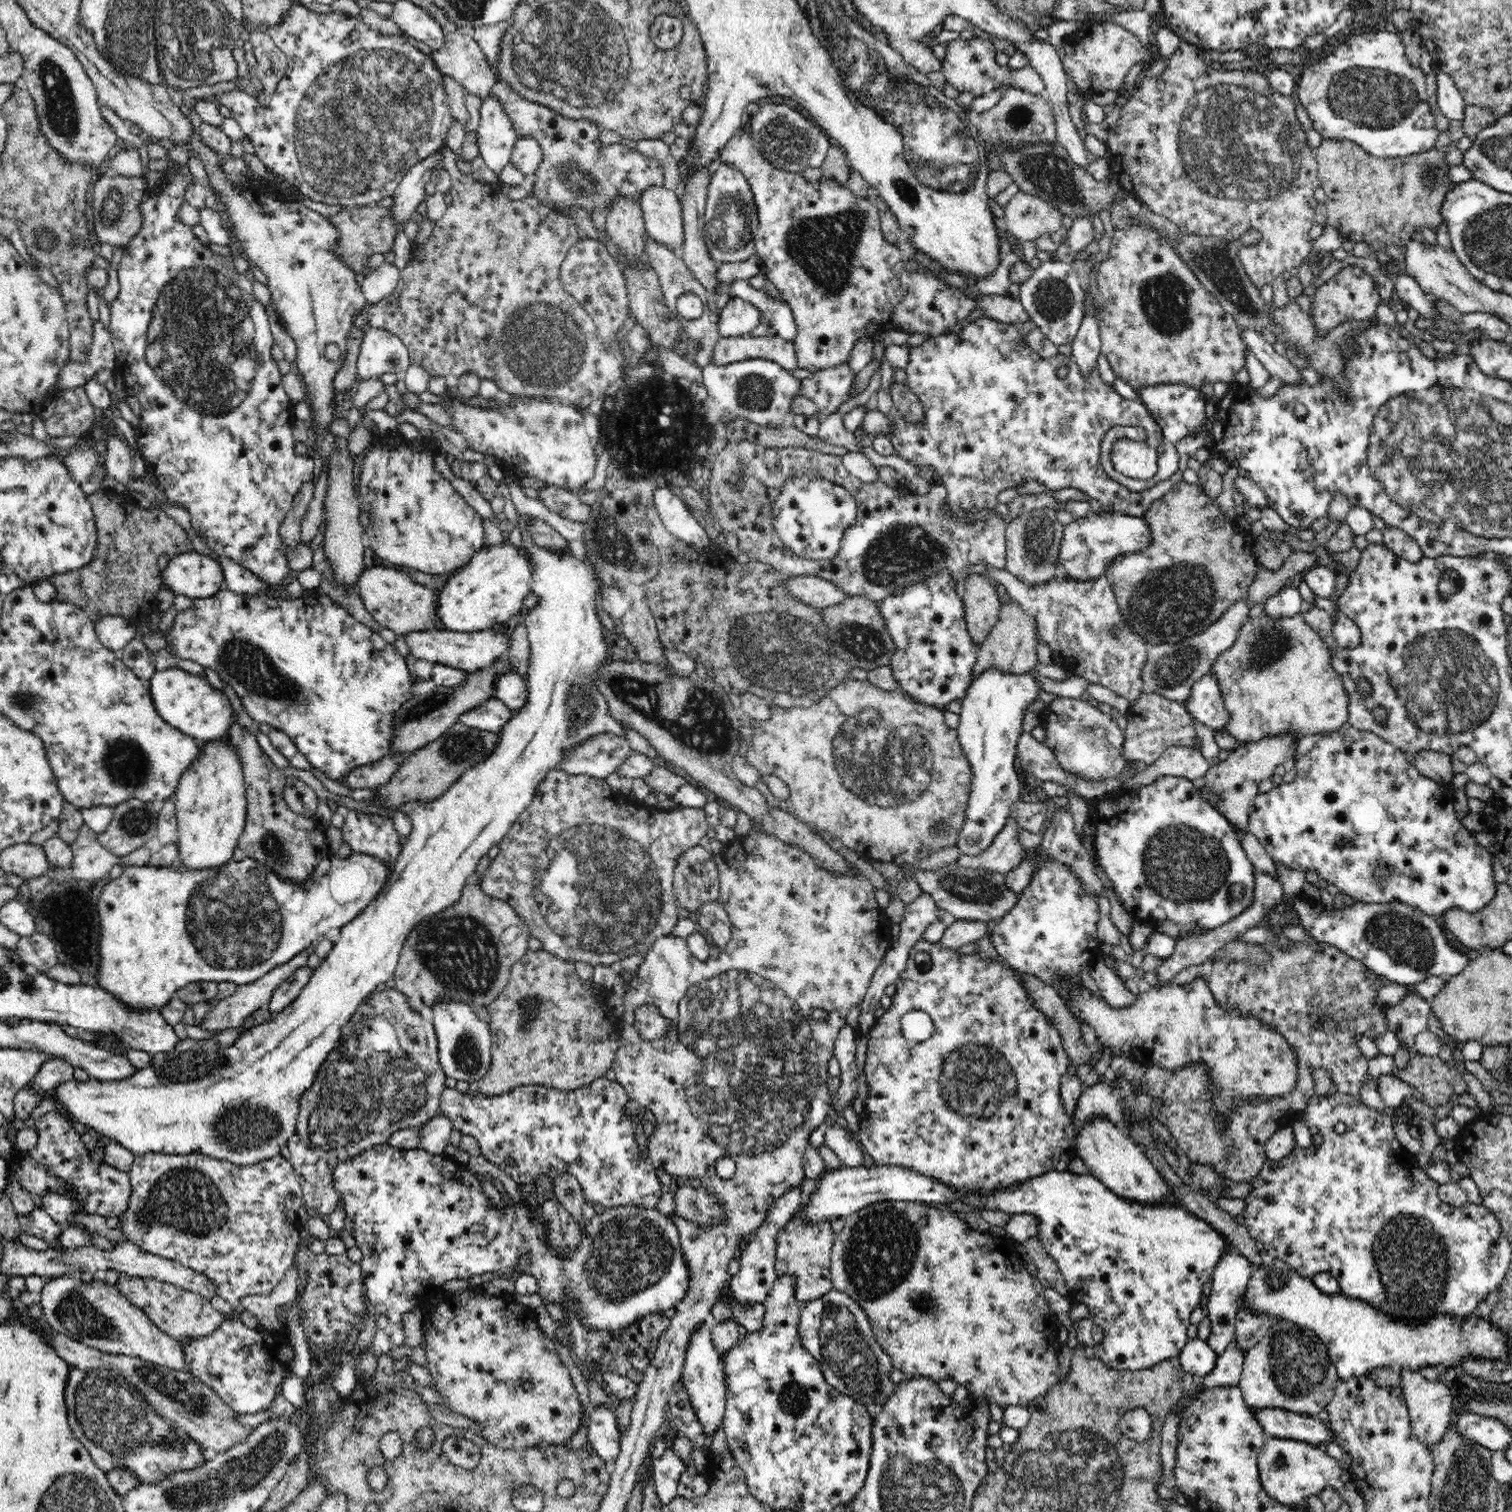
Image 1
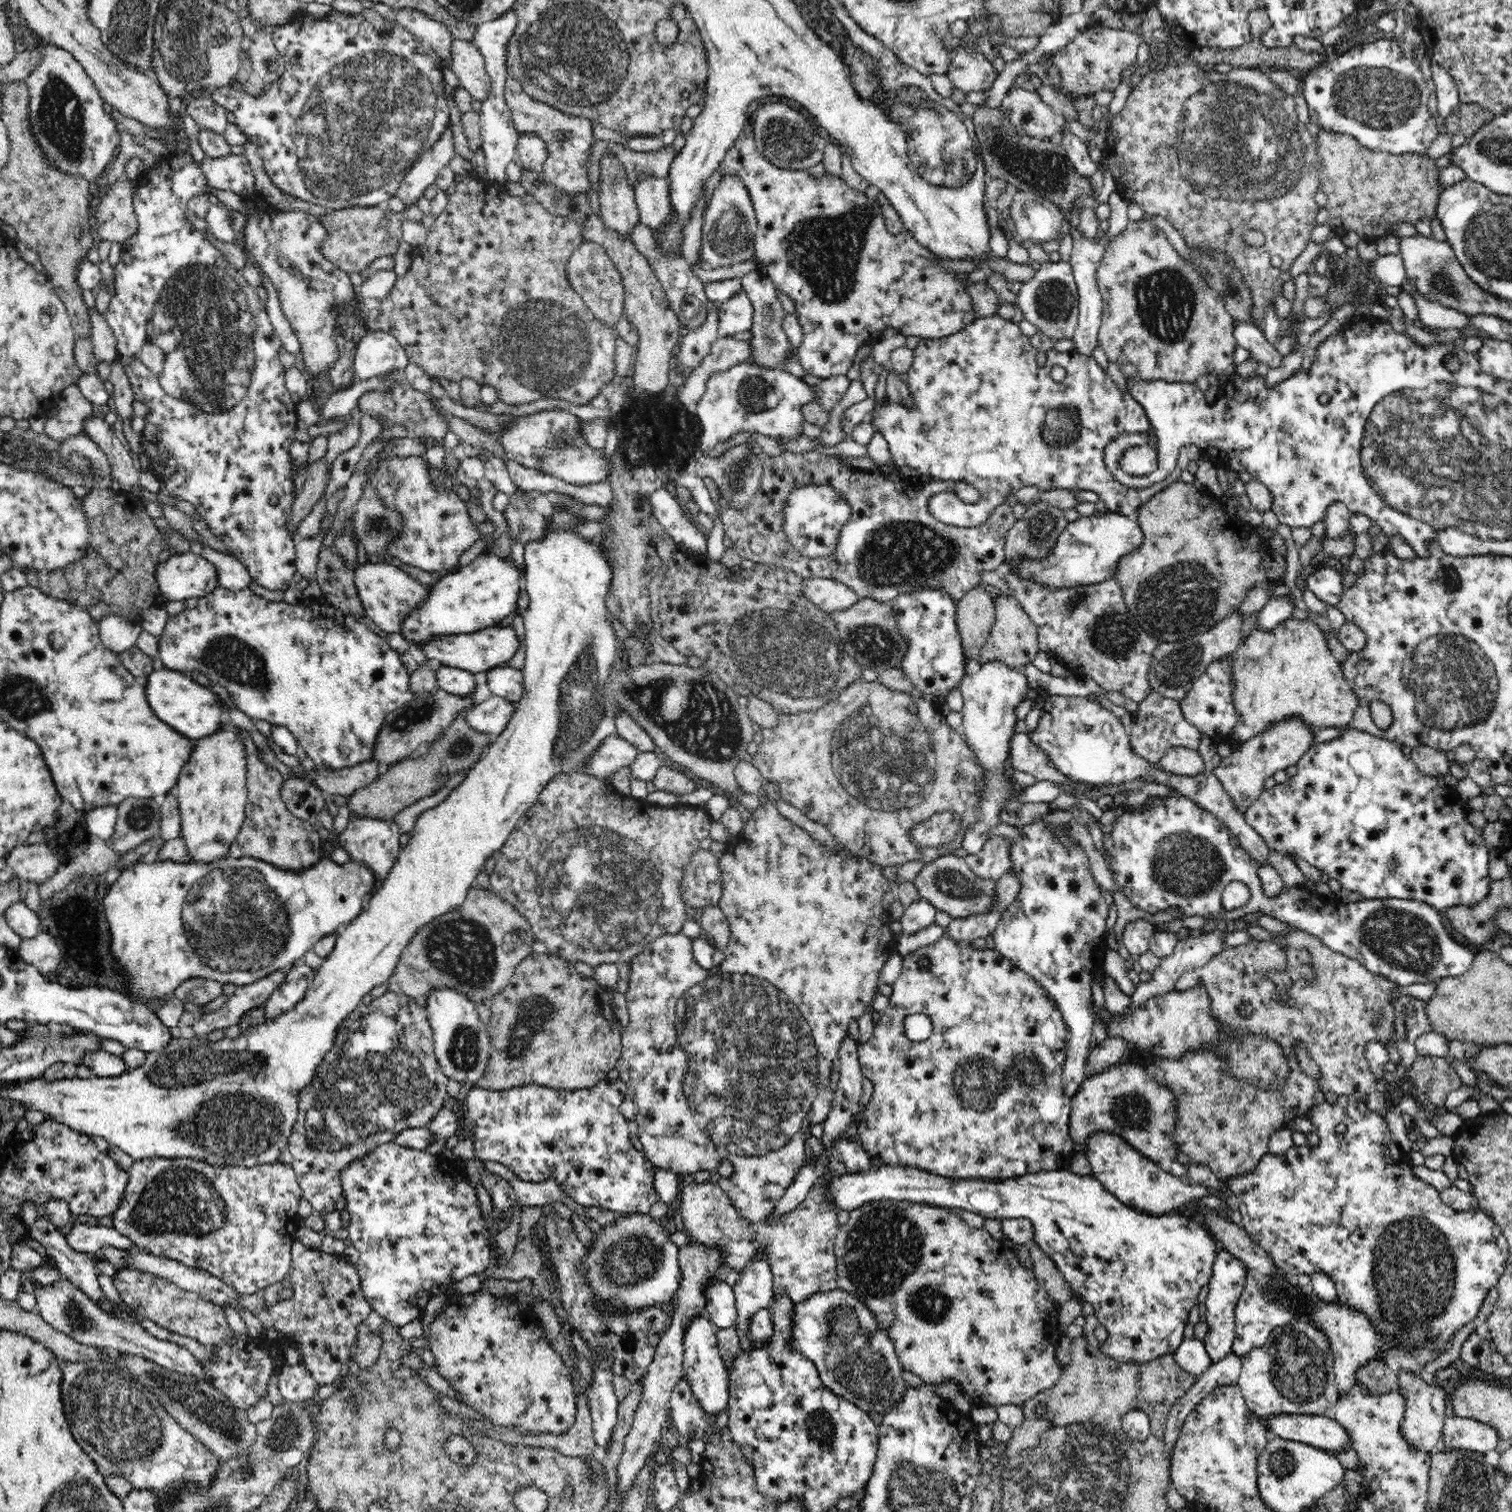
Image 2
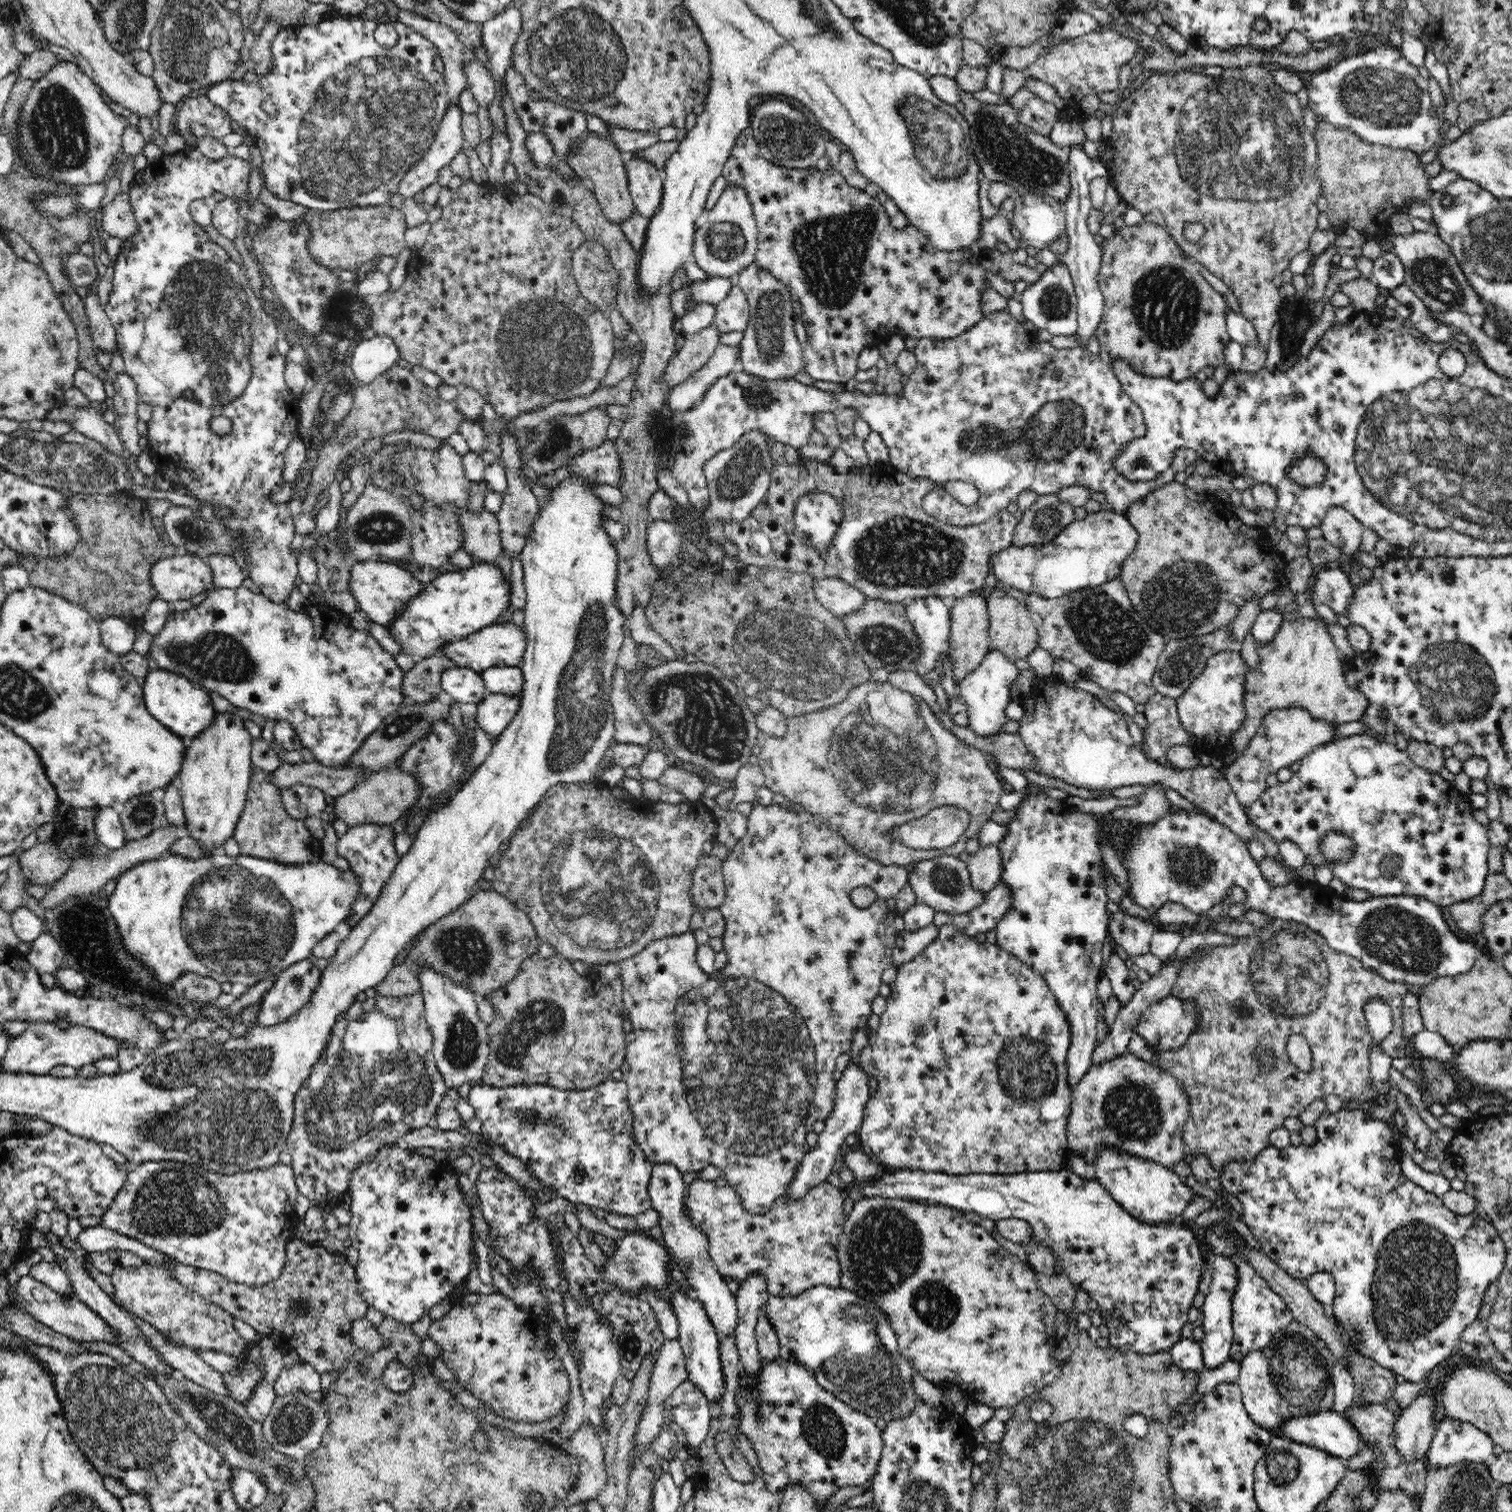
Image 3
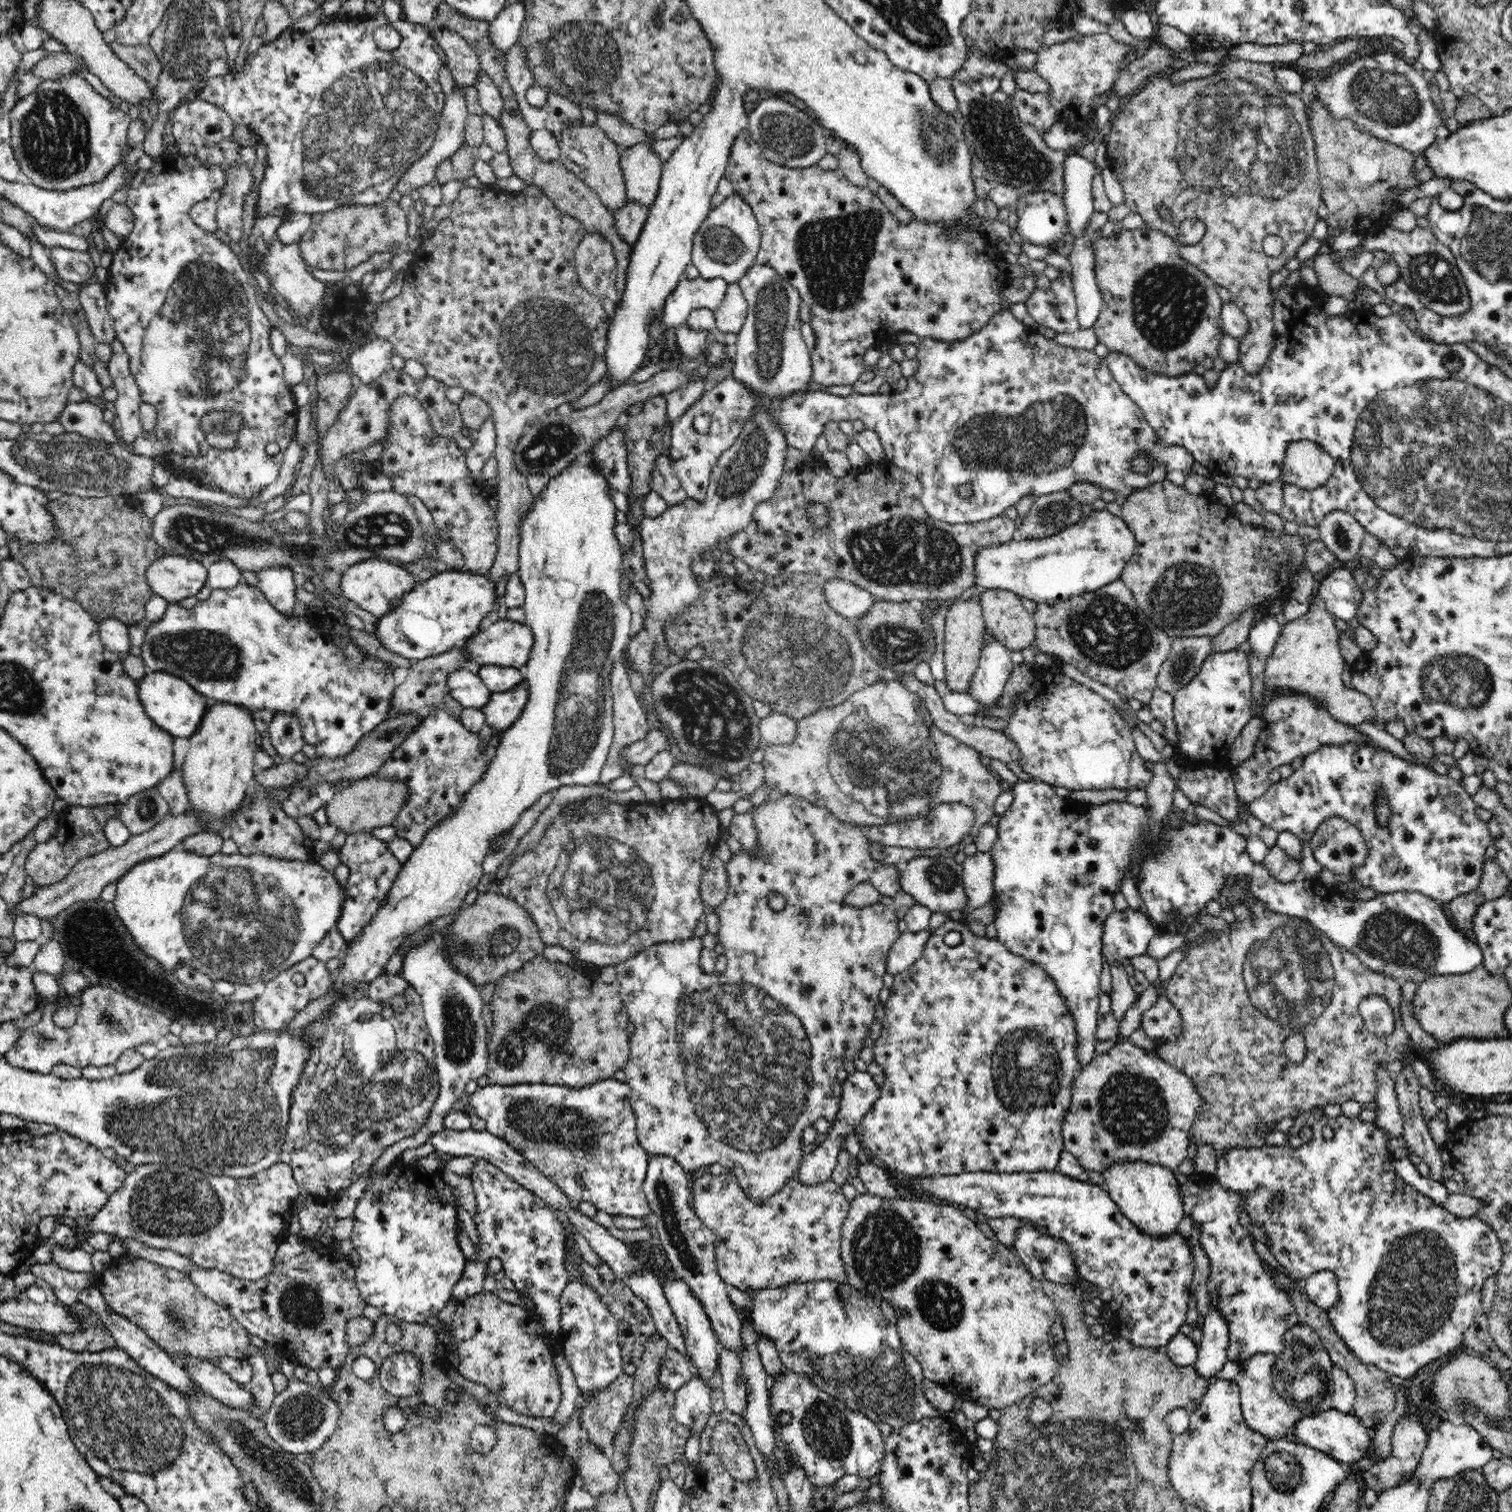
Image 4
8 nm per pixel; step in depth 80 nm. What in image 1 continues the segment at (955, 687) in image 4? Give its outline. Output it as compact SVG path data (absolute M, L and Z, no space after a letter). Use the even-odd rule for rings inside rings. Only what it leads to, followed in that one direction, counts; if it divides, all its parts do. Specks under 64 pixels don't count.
M978 574L970 575L961 599L969 635L978 645L982 645L991 628L998 622L1001 611L1002 602L996 586L988 578L982 578Z

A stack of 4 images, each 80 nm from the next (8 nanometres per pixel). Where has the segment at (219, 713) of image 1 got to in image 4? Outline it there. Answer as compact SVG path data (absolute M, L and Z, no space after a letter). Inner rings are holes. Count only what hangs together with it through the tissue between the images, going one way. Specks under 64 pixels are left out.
M148 671L137 685L146 714L160 728L165 729L174 737L182 738L191 737L200 728L208 712L206 696L198 692L188 681L168 672Z

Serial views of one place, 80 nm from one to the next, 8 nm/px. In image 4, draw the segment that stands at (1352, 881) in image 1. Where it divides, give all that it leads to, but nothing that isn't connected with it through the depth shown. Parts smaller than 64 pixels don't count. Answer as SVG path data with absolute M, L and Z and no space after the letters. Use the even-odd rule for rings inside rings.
M1346 741L1342 745L1324 745L1303 757L1302 765L1286 780L1272 783L1262 797L1248 805L1248 813L1266 826L1282 832L1289 830L1300 840L1308 842L1315 828L1331 816L1342 817L1360 829L1368 845L1368 856L1354 874L1353 880L1376 892L1408 890L1430 897L1443 904L1457 896L1468 894L1480 882L1485 863L1486 849L1493 842L1486 821L1476 815L1476 801L1460 782L1441 775L1424 764L1414 764L1398 757L1389 749L1370 741ZM1377 791L1383 791L1392 815L1387 825L1378 825L1374 814Z

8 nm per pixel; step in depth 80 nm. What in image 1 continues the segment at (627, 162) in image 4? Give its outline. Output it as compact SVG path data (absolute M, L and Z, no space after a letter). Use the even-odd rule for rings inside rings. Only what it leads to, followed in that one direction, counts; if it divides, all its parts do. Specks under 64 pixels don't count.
M658 185L648 188L639 200L647 236L670 250L682 248L684 242L683 215L677 195Z

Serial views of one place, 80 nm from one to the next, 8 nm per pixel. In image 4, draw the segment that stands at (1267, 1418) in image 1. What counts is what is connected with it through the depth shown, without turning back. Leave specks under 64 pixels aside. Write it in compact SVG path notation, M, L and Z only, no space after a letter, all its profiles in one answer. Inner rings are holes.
M1330 1408L1326 1412L1306 1416L1296 1421L1290 1438L1329 1454L1334 1460L1346 1466L1370 1456L1370 1442L1372 1442L1373 1434L1369 1432L1369 1428L1362 1426L1363 1423L1364 1421L1361 1421L1354 1413L1343 1413Z

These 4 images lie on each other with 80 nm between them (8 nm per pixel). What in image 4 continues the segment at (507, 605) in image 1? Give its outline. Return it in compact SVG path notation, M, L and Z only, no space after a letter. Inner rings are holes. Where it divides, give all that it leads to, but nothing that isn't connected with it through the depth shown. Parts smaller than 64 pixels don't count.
M452 570L435 574L430 580L417 584L414 590L402 595L401 603L390 612L384 613L376 622L375 637L382 647L394 654L410 659L411 662L439 656L453 647L462 646L480 626L488 623L488 613L496 600L496 586L489 574Z

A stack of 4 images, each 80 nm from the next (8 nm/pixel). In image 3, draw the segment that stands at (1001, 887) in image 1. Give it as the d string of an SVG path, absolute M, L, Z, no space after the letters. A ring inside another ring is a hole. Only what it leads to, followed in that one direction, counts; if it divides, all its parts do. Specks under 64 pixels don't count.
M952 855L918 861L907 875L907 882L915 892L918 903L927 904L935 912L949 915L961 915L974 910L984 902L986 896L980 889L973 888L967 864Z

